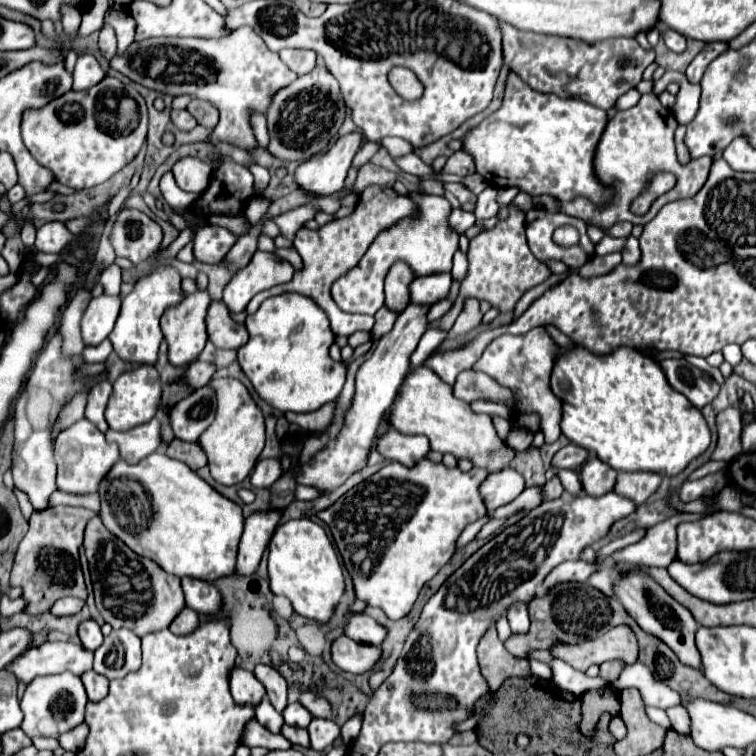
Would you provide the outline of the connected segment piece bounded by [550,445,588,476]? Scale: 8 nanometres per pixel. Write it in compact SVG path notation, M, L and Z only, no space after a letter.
M566 445L562 447L554 459L551 461L551 467L554 470L554 476L557 469L574 469L578 465L578 459L580 463L584 463L588 459L588 451L584 447L578 447L578 445Z

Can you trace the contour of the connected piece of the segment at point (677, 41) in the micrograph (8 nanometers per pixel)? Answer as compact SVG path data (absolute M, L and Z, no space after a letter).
M664 29L664 41L666 41L666 47L674 53L684 53L686 51L686 37L684 35L678 35L676 31L670 31L670 29Z

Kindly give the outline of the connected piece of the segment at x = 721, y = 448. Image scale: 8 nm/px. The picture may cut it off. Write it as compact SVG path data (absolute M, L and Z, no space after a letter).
M724 409L716 421L718 421L718 447L712 455L712 459L732 463L738 455L742 455L740 411L738 409Z

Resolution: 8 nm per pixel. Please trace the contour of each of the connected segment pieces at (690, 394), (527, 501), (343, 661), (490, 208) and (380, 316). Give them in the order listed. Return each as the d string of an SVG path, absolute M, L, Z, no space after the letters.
M664 359L660 361L660 367L664 369L668 383L686 395L698 409L708 405L720 391L720 385L712 379L710 373L690 365L686 359Z
M532 485L532 487L526 487L522 491L522 495L518 495L518 499L494 509L494 511L488 511L488 517L490 519L506 519L518 511L528 511L530 507L536 507L544 501L544 485Z
M342 635L332 643L332 659L342 671L366 673L376 663L382 661L382 647L358 643L358 641Z
M488 185L480 195L478 195L478 201L476 201L476 211L474 215L478 219L488 219L488 217L494 217L500 209L500 205L496 203L496 195L498 195L498 189Z
M386 305L374 315L376 317L376 325L374 325L374 329L372 329L372 339L374 341L378 341L382 335L386 335L388 331L390 331L390 327L394 327L394 319L398 319L398 311L394 311L394 309L388 309Z

